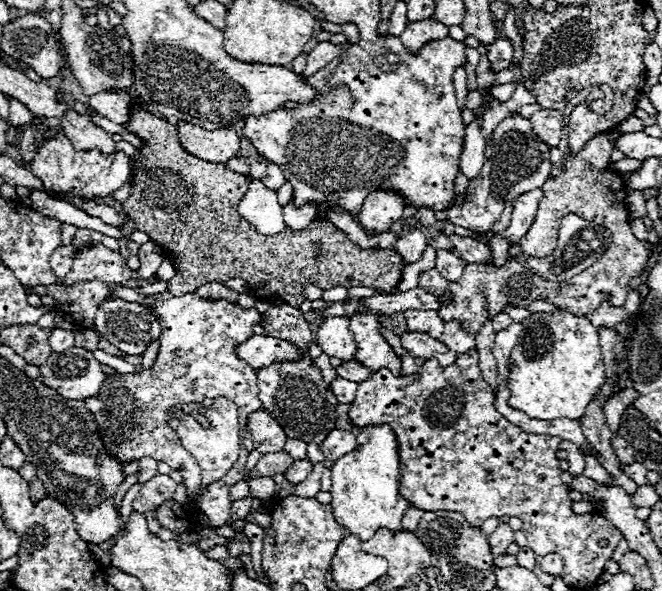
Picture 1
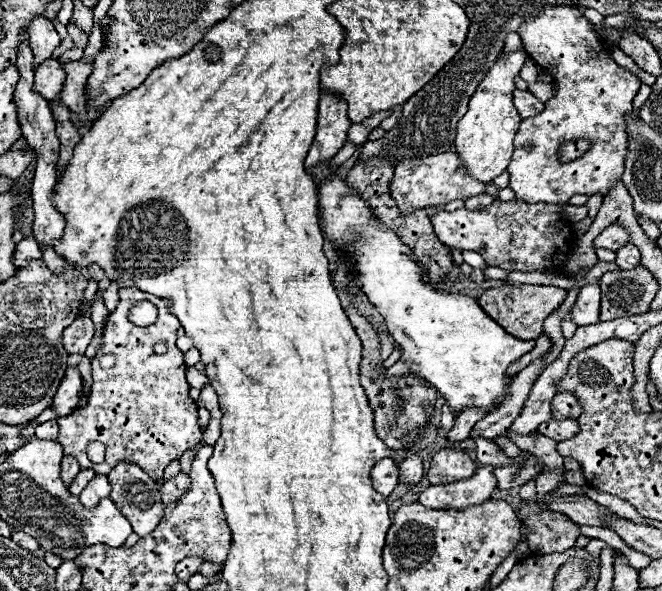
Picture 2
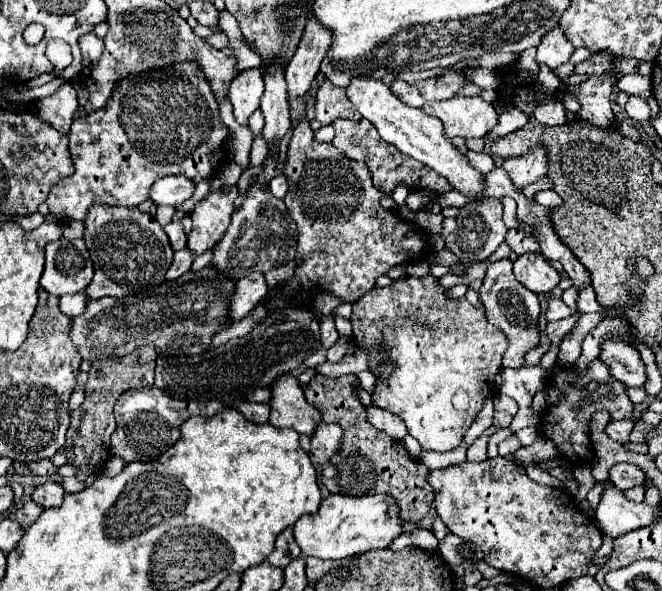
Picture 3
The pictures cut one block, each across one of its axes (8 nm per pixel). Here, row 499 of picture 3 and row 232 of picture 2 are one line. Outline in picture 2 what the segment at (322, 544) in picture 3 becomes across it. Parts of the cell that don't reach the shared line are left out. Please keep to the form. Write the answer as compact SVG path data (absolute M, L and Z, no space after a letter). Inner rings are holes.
M328 162L316 168L314 180L318 182L318 198L320 198L320 216L324 218L324 232L332 240L334 246L342 246L344 252L348 252L350 262L354 264L356 272L360 274L360 284L368 296L368 300L378 308L378 312L386 318L388 332L392 338L402 346L402 358L394 366L390 366L384 372L384 378L390 376L406 376L410 372L418 372L424 376L426 382L430 382L448 402L450 410L456 414L462 408L482 408L492 412L496 406L500 406L506 396L510 394L510 380L506 378L506 370L516 358L528 354L534 340L518 340L502 330L470 296L452 296L448 292L438 292L432 286L428 286L426 270L416 262L412 256L412 250L400 242L400 238L380 224L376 218L372 218L372 212L368 210L368 204L358 196L358 192L350 190L336 172L330 172Z

